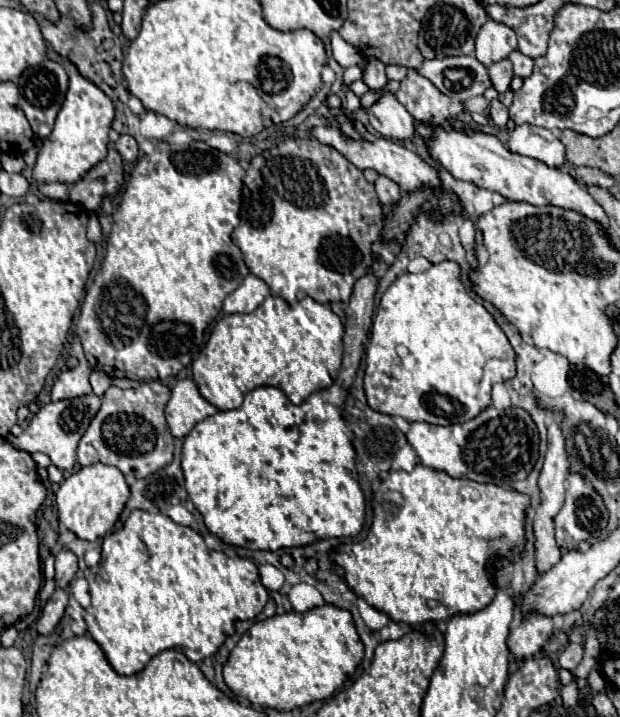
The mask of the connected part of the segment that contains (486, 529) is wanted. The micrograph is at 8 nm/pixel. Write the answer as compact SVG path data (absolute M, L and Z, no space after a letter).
M421 463L413 471L389 471L373 499L373 525L359 543L339 545L329 555L345 571L347 585L371 607L387 613L393 621L421 625L425 621L447 621L453 613L475 613L493 599L489 563L493 557L515 559L523 553L525 509L529 497L505 491L499 485L453 479Z

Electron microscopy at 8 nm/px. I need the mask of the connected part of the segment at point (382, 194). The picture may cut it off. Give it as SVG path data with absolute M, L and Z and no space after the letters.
M379 175L375 179L375 191L377 191L377 197L383 205L395 205L399 199L401 199L401 189L395 181L391 181L389 177L385 175Z

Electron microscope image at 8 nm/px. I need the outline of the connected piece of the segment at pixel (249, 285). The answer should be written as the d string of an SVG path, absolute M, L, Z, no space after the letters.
M247 275L241 287L237 287L231 295L227 295L227 299L223 301L223 311L251 313L253 309L257 309L257 305L261 305L261 301L265 301L267 295L269 295L267 283L255 275Z

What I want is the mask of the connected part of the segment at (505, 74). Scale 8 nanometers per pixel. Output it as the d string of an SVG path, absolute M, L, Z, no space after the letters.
M501 59L501 61L493 63L493 65L489 67L489 77L491 77L493 87L495 87L499 93L505 93L505 91L509 89L511 79L513 79L511 61L509 61L509 59Z

